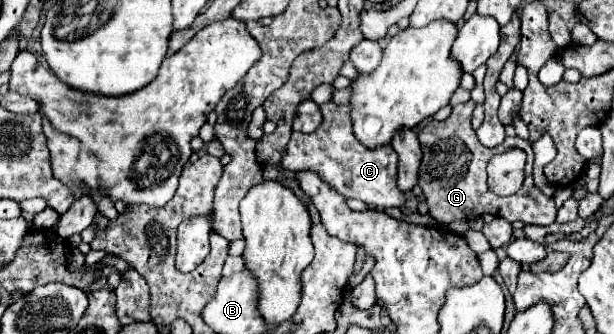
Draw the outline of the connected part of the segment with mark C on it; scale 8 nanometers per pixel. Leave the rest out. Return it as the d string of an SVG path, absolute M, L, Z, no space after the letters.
M334 101L322 105L324 121L314 133L292 131L290 143L282 153L282 167L290 171L314 171L322 181L330 183L334 191L346 199L360 199L374 207L402 207L406 197L396 187L398 177L398 155L392 145L382 145L382 149L366 149L352 131L350 125L350 105L336 105Z

